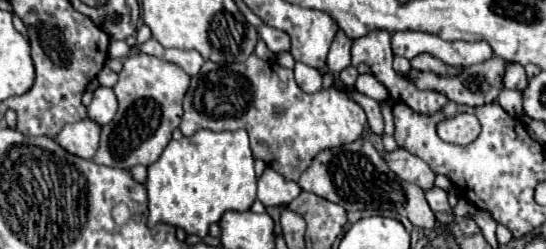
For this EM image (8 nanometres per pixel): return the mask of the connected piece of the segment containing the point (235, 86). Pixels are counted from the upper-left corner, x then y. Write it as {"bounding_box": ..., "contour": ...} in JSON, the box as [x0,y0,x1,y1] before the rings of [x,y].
{"bounding_box":[181,54,365,180],"contour":[[[251,54],[241,64],[217,64],[207,60],[199,74],[191,78],[191,86],[183,100],[183,120],[181,120],[181,132],[185,136],[193,136],[197,130],[247,130],[251,138],[253,156],[267,162],[269,168],[283,174],[287,180],[299,180],[301,172],[311,164],[311,160],[325,148],[333,148],[339,144],[353,142],[361,136],[365,126],[365,114],[363,108],[343,90],[337,88],[323,88],[315,94],[303,92],[293,76],[293,70],[287,70],[279,66],[277,62],[267,62]]]}

